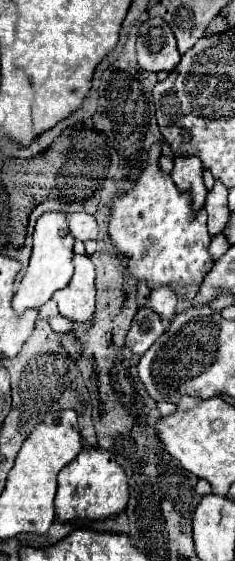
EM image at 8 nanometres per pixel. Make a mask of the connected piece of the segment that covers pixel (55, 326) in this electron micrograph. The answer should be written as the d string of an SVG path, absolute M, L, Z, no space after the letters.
M59 314L52 315L49 319L51 328L59 333L73 330L73 322Z

